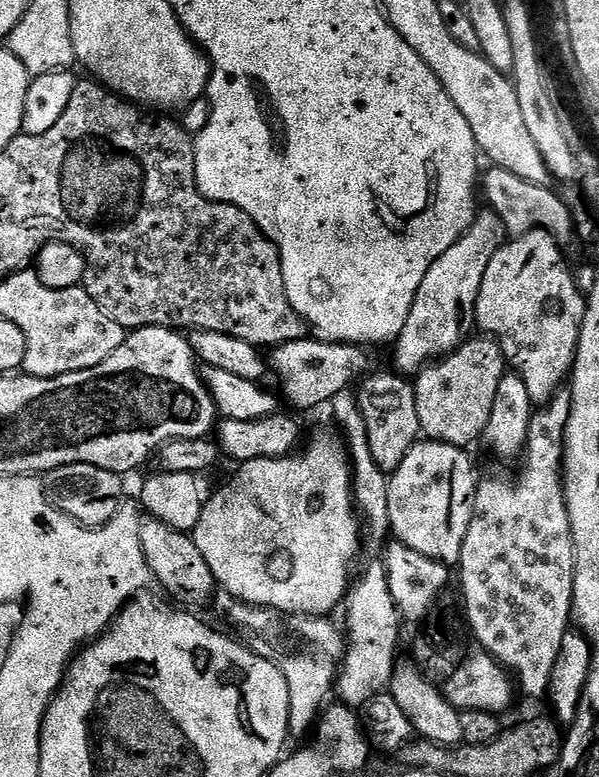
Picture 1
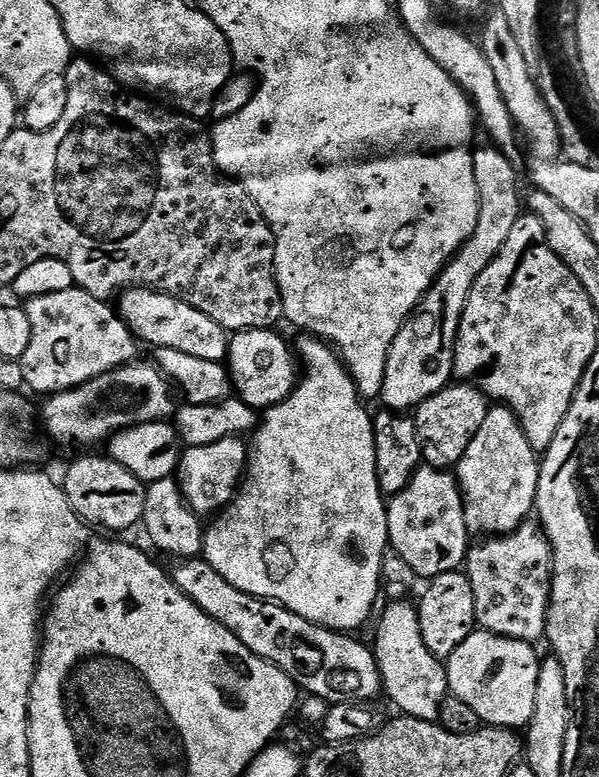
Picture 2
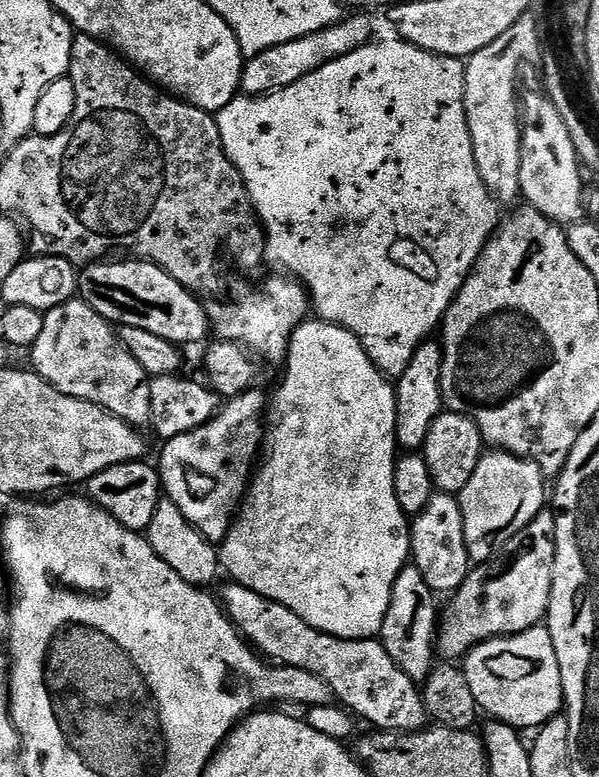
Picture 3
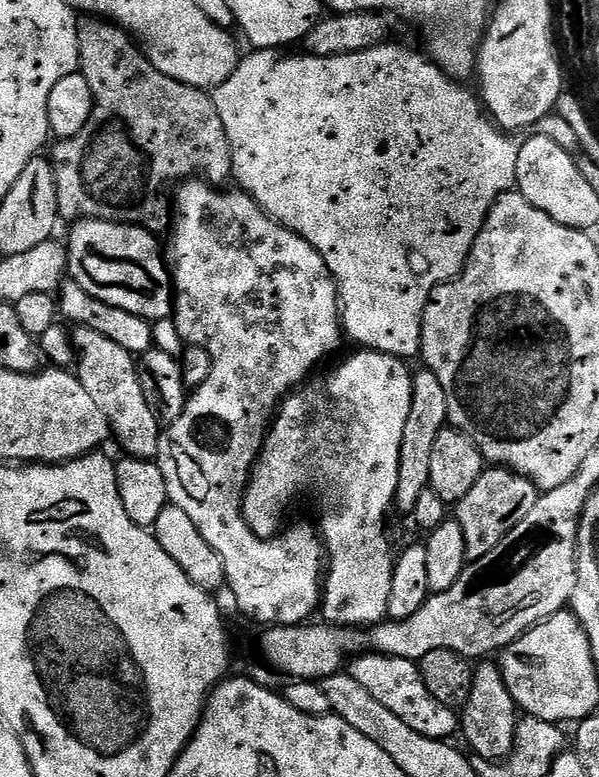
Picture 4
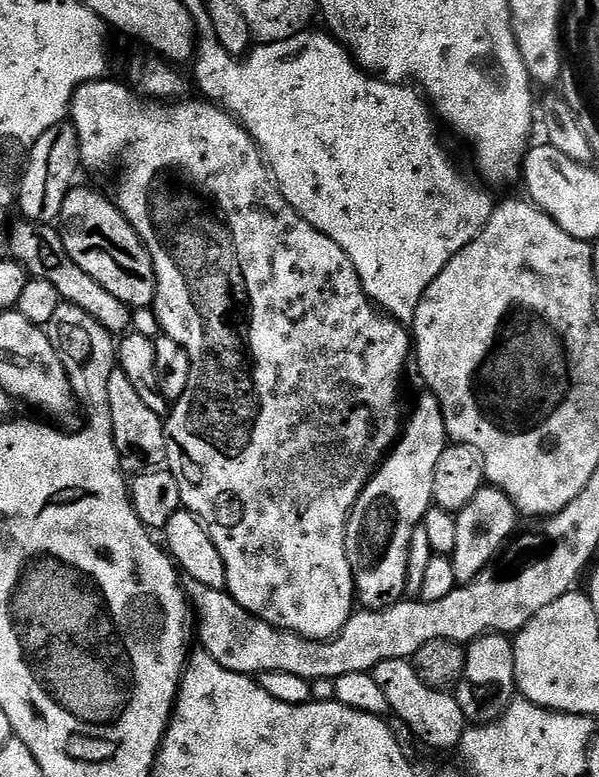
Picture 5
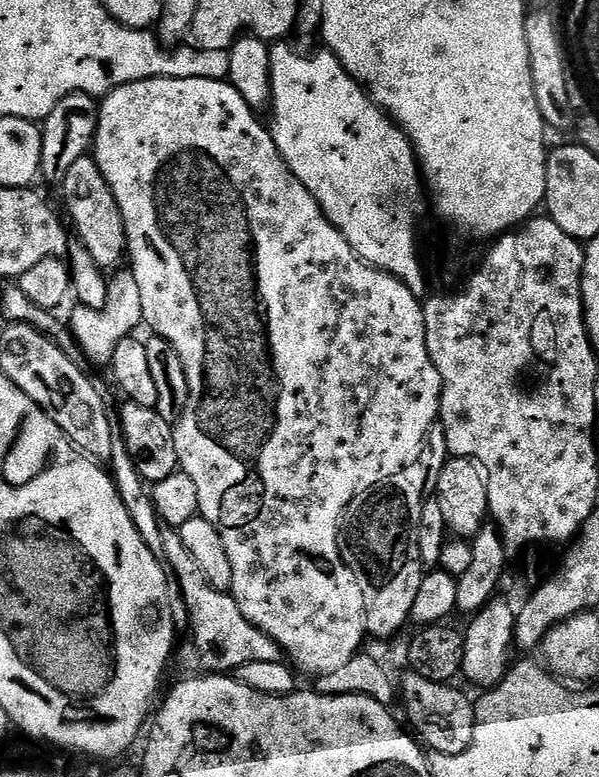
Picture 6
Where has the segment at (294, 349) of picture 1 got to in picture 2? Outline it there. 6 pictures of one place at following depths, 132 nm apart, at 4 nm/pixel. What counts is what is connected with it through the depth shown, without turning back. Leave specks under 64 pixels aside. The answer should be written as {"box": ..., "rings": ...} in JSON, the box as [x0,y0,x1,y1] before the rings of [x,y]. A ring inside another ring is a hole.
{"box":[226,328,298,410],"rings":[[[271,328],[235,333],[228,341],[226,367],[235,395],[251,408],[267,410],[285,400],[298,383],[298,360],[290,344]]]}

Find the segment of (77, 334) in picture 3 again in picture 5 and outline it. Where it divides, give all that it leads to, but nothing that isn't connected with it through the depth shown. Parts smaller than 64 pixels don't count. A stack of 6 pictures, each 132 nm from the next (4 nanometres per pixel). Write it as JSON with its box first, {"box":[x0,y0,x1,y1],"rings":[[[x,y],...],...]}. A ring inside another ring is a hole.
{"box":[106,366,168,478],"rings":[[[119,366],[112,369],[106,391],[110,394],[112,407],[110,439],[113,448],[116,448],[120,455],[121,469],[132,478],[161,471],[168,463],[166,434],[164,433],[165,421],[158,414],[154,414],[154,410],[150,410],[146,402],[142,402],[142,397],[135,392],[130,378],[122,374]]]}

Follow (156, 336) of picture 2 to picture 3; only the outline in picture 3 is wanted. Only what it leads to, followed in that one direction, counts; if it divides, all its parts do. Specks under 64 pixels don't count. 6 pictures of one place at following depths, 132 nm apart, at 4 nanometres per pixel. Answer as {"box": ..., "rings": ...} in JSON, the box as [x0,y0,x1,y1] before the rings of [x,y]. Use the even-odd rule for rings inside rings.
{"box":[78,258,210,346],"rings":[[[108,258],[103,262],[93,262],[83,269],[78,276],[78,296],[88,305],[106,318],[113,325],[138,330],[150,330],[150,334],[158,334],[158,338],[166,338],[177,346],[196,344],[199,340],[207,341],[210,336],[210,325],[205,305],[188,289],[182,287],[166,270],[148,260],[135,258]]]}

